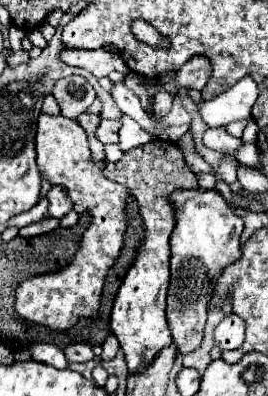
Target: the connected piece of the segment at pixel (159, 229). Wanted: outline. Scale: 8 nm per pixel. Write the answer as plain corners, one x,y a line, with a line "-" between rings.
153,139
127,153
117,163
105,163
103,175
115,183
121,183
139,203
143,217
143,241
137,255
117,291
111,309
111,331
119,339
127,359
129,373
143,371
151,359
167,345
171,345
171,329
165,317
165,297
169,287
169,235
175,227
173,201
169,199
175,191
197,189
197,175
185,165
181,149
163,139

